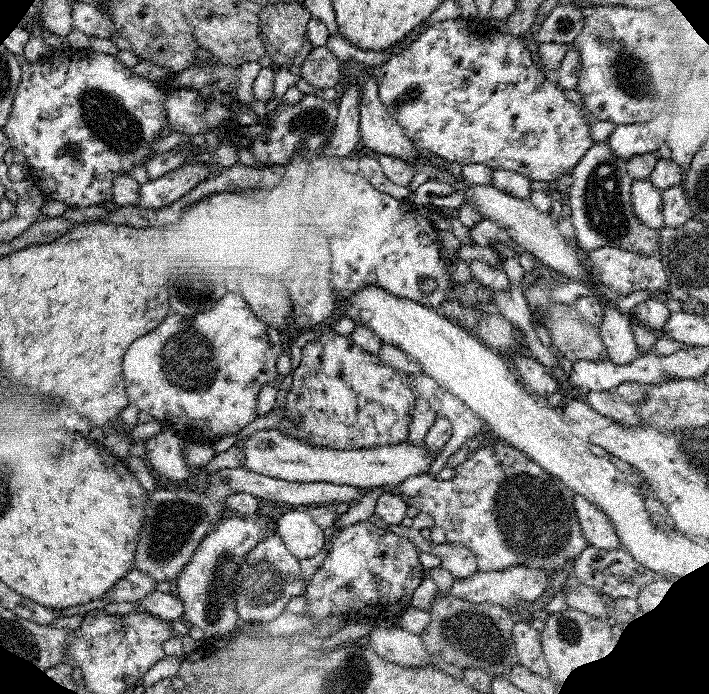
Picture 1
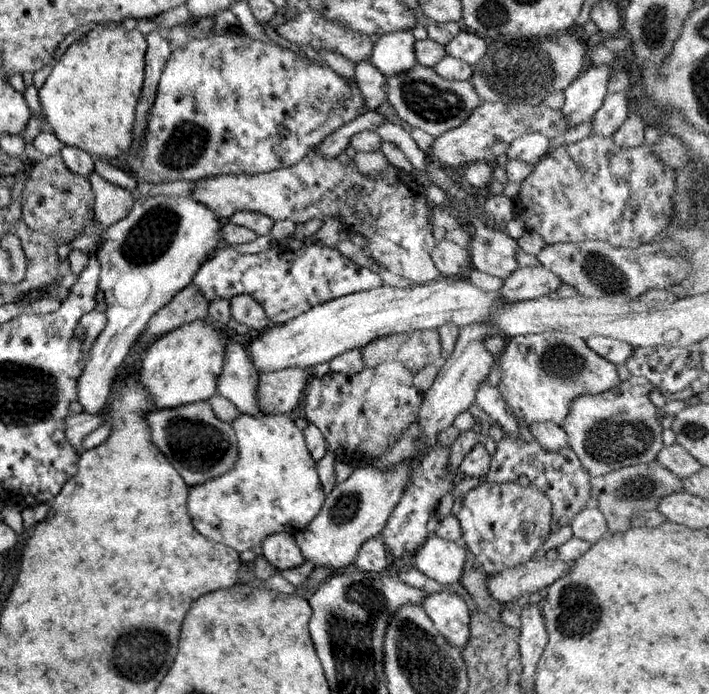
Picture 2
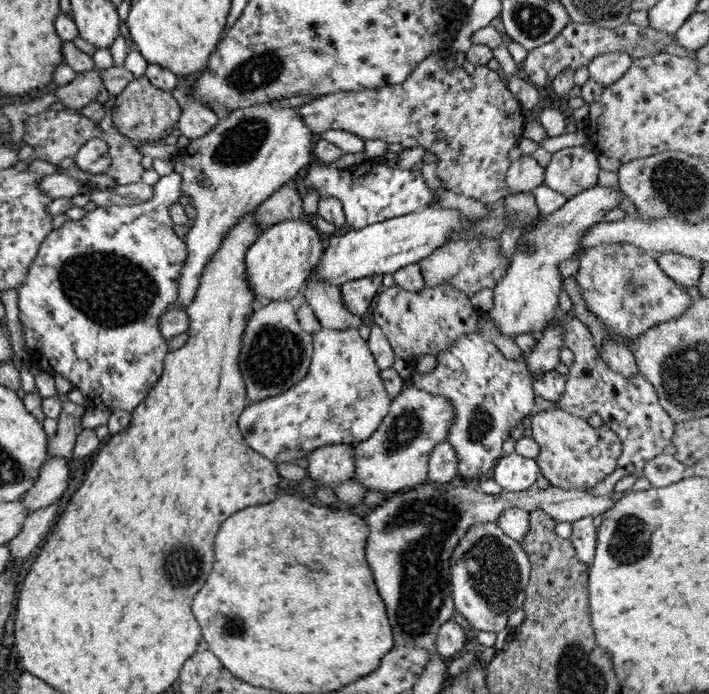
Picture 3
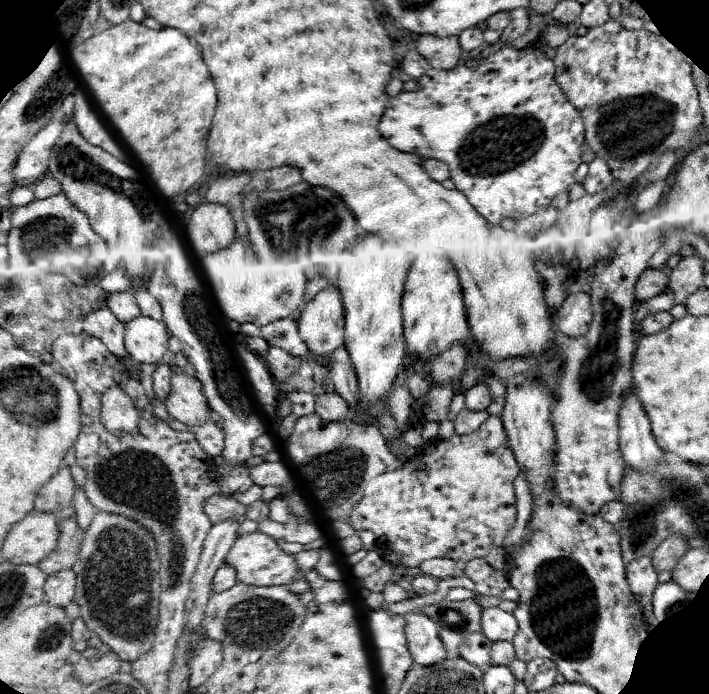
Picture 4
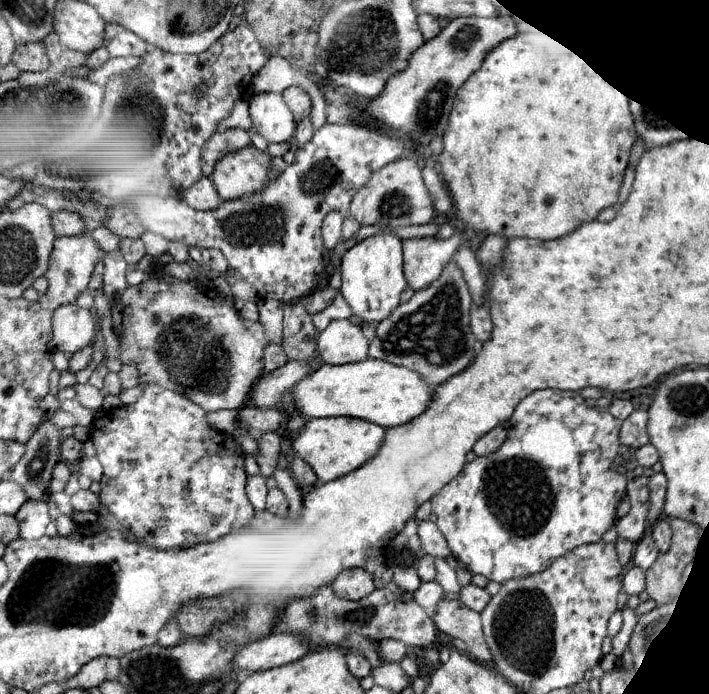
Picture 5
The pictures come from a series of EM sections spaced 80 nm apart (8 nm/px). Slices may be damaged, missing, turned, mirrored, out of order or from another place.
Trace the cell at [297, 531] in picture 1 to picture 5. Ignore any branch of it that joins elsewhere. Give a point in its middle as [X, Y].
[272, 116]

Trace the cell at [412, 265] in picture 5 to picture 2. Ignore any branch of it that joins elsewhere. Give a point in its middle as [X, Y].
[281, 549]

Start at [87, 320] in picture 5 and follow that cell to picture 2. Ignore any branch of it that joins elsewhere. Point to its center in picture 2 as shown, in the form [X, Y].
[492, 252]

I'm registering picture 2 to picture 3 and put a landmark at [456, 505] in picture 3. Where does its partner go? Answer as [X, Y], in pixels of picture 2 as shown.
[386, 596]

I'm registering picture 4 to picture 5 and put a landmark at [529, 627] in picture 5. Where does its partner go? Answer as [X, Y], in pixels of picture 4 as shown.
[628, 124]

